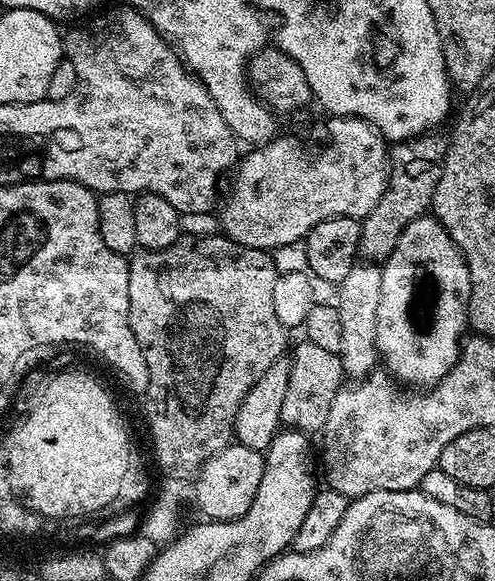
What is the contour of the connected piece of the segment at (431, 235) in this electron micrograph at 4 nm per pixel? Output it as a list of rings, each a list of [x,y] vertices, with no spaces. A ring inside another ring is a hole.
[[[424,216],[413,220],[405,232],[401,232],[397,248],[393,248],[381,269],[381,300],[377,300],[377,348],[382,365],[387,365],[386,373],[396,383],[408,382],[411,386],[417,386],[413,388],[435,386],[458,364],[463,330],[468,329],[467,305],[471,281],[467,261],[445,227],[434,216]]]

